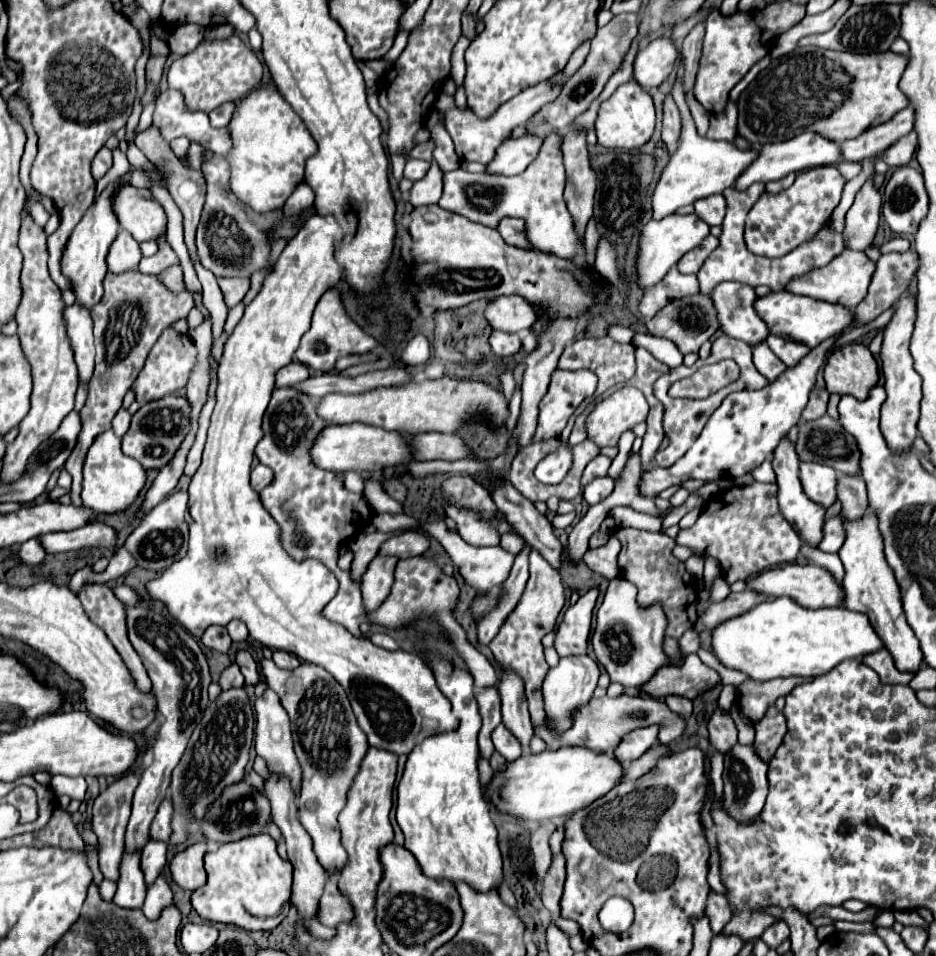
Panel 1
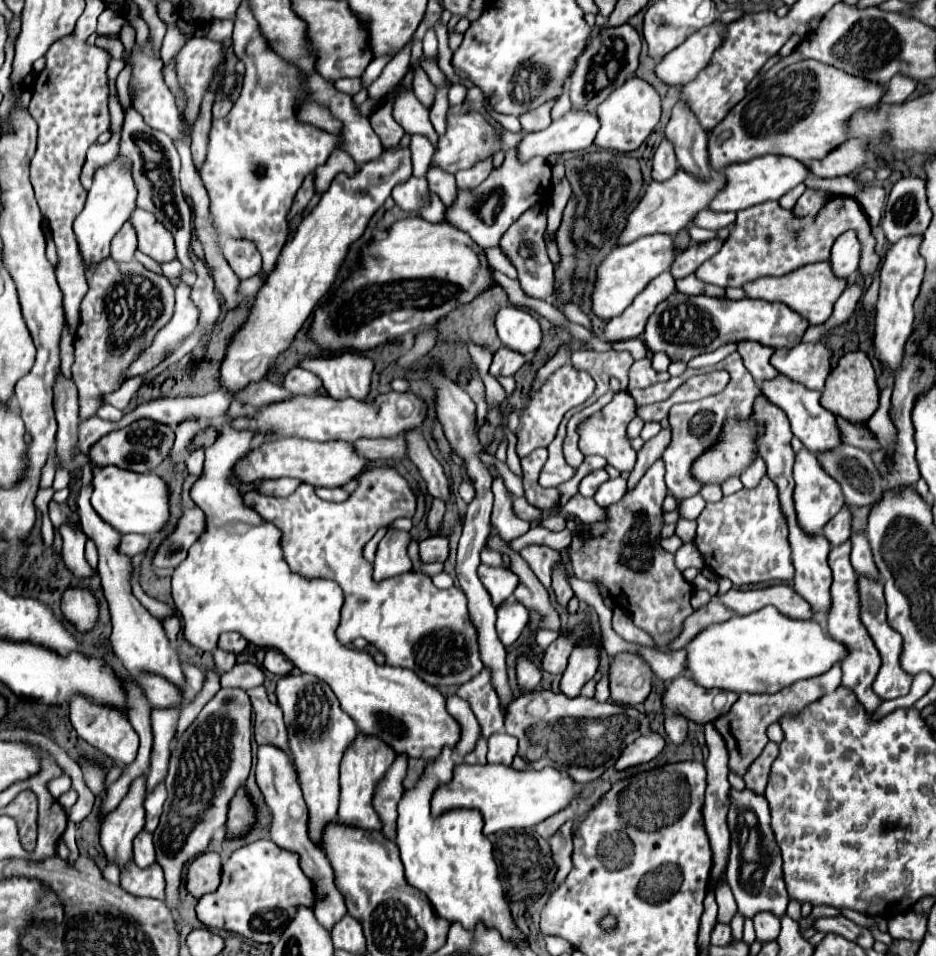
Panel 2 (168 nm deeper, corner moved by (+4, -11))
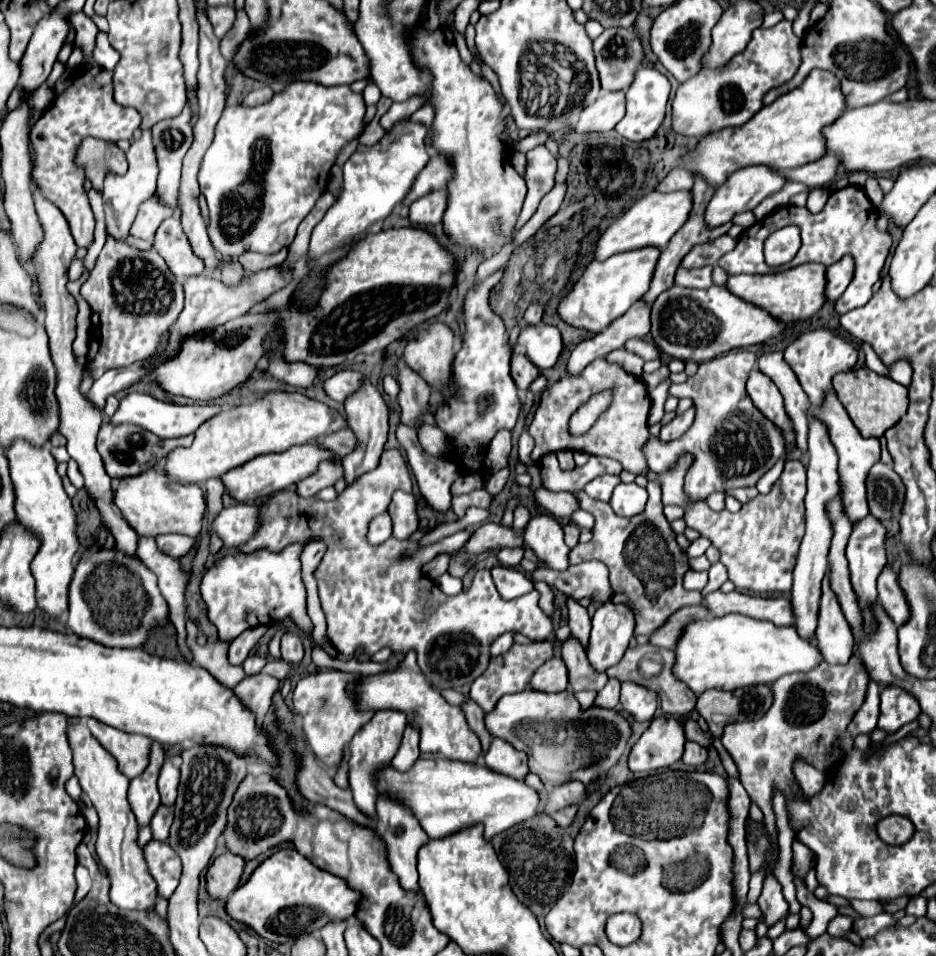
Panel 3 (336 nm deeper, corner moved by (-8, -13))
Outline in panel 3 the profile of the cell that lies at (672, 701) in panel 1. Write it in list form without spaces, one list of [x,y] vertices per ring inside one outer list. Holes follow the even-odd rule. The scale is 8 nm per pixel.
[[[686,741],[684,755],[682,755],[682,761],[686,765],[700,765],[706,761],[706,757],[708,757],[708,751],[702,745],[698,745],[694,741]]]

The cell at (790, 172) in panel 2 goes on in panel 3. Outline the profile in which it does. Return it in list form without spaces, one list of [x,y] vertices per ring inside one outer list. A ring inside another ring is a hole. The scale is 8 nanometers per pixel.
[[[756,165],[756,167],[744,167],[736,173],[732,173],[724,185],[720,185],[716,189],[716,195],[712,197],[712,201],[708,203],[706,207],[706,223],[710,227],[716,227],[716,225],[722,225],[722,223],[728,223],[736,213],[744,213],[744,211],[752,211],[756,205],[760,205],[766,197],[778,193],[784,185],[788,183],[788,179],[778,173],[776,169],[772,167],[766,167],[766,165]]]

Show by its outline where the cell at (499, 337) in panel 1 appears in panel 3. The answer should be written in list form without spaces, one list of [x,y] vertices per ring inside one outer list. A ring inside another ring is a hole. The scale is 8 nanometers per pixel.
[[[514,353],[512,355],[510,369],[512,369],[512,379],[514,379],[514,383],[520,391],[526,391],[528,385],[540,375],[538,367],[524,353]]]

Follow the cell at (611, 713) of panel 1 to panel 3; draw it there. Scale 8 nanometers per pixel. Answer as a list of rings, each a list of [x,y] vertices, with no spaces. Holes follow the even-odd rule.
[[[526,689],[504,695],[494,711],[486,713],[486,727],[494,737],[502,737],[516,749],[528,753],[528,767],[542,779],[546,789],[568,783],[568,779],[580,779],[588,785],[604,777],[620,761],[632,737],[632,725],[624,715],[596,705],[582,709],[568,689],[560,693]]]

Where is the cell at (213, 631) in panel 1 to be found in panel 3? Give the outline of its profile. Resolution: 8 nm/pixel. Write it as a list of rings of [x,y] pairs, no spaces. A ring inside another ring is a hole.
[[[250,655],[244,663],[242,663],[242,669],[246,675],[256,675],[260,673],[260,669],[266,665],[266,659],[264,657],[258,657],[258,655]]]

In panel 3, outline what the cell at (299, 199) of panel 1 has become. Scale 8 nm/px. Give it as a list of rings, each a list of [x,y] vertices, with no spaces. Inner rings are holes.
[[[288,247],[280,250],[278,253],[272,255],[260,255],[260,253],[242,253],[238,257],[240,265],[246,269],[246,271],[262,271],[266,267],[276,267],[280,265],[282,261],[286,259],[288,255]]]

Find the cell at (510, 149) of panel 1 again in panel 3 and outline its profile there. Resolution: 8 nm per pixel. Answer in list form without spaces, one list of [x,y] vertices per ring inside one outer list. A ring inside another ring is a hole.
[[[604,93],[592,105],[584,107],[574,127],[576,133],[604,133],[616,127],[624,117],[624,93]]]

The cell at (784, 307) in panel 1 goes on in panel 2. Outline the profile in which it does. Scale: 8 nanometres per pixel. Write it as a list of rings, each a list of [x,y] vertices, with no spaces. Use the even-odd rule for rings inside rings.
[[[674,291],[668,299],[658,303],[656,311],[646,321],[644,343],[652,353],[664,351],[672,361],[690,361],[700,353],[708,353],[726,343],[758,341],[774,349],[792,347],[808,329],[808,321],[792,313],[786,305],[764,299],[720,299],[708,295],[684,295]]]

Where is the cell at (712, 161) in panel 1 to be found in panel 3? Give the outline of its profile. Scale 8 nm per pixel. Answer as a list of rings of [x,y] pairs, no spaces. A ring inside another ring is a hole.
[[[652,191],[644,195],[640,201],[636,201],[622,217],[618,217],[598,239],[596,247],[596,259],[604,261],[616,253],[640,249],[646,245],[654,245],[664,249],[668,245],[668,239],[680,231],[684,225],[684,219],[688,219],[688,211],[692,209],[692,193],[690,191],[676,191],[676,193],[660,193]]]

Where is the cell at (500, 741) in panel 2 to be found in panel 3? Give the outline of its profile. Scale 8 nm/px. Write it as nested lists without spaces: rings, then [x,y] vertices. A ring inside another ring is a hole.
[[[492,739],[484,761],[492,771],[500,771],[514,779],[524,779],[528,773],[528,757],[524,751],[516,751],[512,745],[504,743],[504,739]]]

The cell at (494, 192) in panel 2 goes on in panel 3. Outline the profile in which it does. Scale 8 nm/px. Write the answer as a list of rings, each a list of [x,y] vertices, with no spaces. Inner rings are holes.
[[[538,145],[526,153],[524,181],[528,187],[528,195],[524,199],[520,219],[516,221],[516,231],[522,229],[522,225],[534,215],[540,199],[554,187],[554,173],[556,173],[556,159],[548,153],[544,145]]]

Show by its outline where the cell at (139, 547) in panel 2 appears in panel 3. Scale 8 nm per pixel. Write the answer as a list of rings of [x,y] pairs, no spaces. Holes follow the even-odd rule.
[[[158,535],[154,539],[156,539],[158,549],[164,551],[166,555],[172,555],[172,557],[186,555],[194,545],[194,539],[186,537],[186,535]]]

